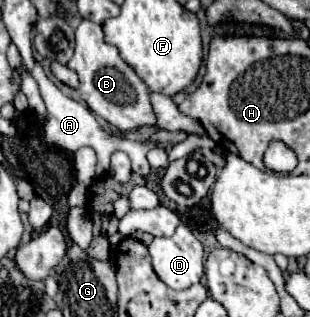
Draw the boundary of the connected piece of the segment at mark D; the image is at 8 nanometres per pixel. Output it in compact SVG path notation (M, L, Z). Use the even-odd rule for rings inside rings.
M180 225L172 237L154 239L150 249L156 275L172 289L188 289L204 273L204 249L194 233Z

